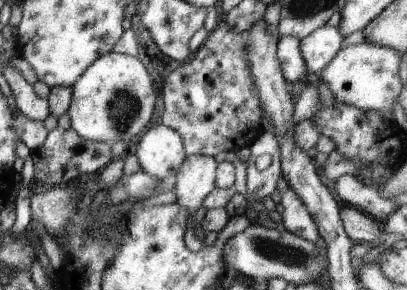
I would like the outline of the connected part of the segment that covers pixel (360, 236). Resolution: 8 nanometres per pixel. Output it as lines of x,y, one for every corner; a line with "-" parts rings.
343,207
340,209
340,218
348,238
357,242
372,242
378,240
384,232
382,225
374,218
365,216
356,207

